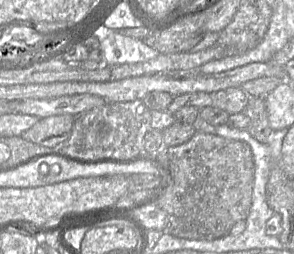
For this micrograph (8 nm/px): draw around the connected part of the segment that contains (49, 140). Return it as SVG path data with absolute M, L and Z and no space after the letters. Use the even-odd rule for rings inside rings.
M71 114L40 118L30 129L23 132L21 137L30 142L52 148L69 138L73 123L74 116Z

